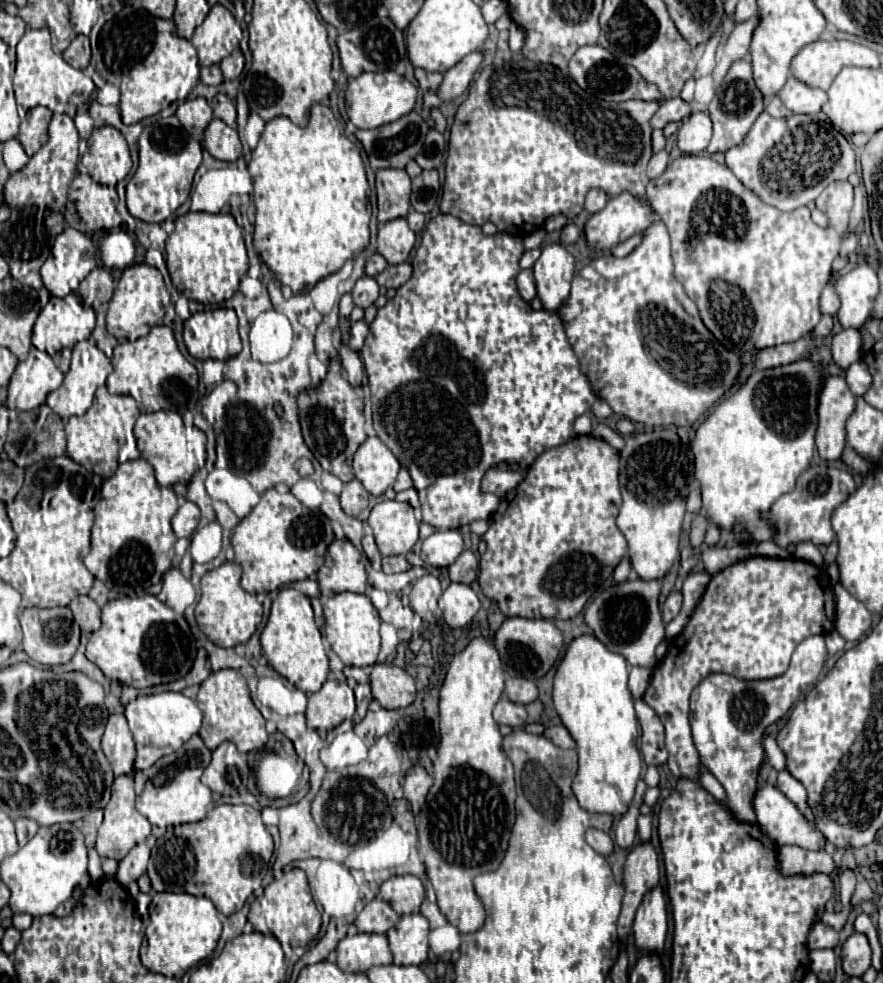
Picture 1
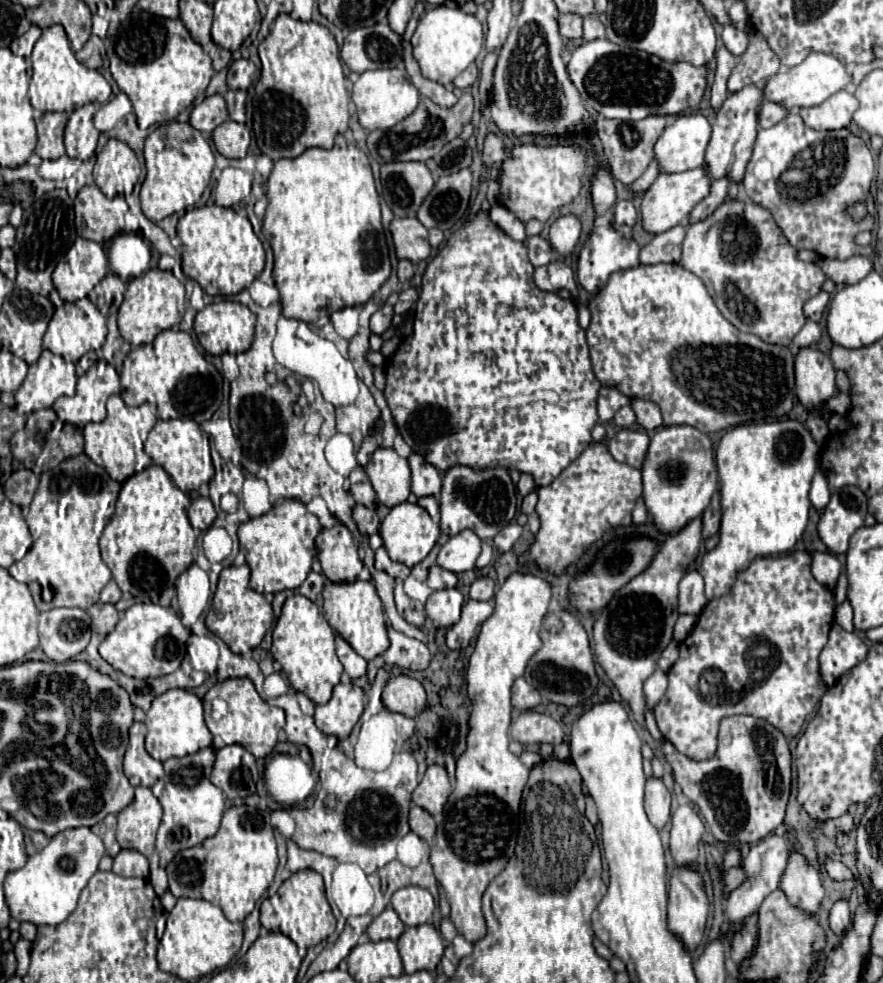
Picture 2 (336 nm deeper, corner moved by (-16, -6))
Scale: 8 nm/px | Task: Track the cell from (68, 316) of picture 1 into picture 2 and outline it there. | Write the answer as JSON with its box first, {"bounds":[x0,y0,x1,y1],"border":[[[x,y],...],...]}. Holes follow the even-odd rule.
{"bounds":[44,299,106,363],"border":[[[80,299],[74,303],[64,303],[54,311],[48,323],[48,331],[44,335],[44,349],[76,363],[84,353],[100,349],[104,345],[104,339],[106,339],[106,317],[94,307],[90,299]]]}

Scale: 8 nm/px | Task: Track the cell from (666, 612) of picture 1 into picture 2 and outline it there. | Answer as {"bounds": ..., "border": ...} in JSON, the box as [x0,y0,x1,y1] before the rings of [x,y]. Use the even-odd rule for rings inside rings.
{"bounds":[678,569,708,615],"border":[[[690,569],[678,585],[678,613],[686,615],[700,615],[706,607],[708,599],[704,597],[704,579],[696,569]]]}

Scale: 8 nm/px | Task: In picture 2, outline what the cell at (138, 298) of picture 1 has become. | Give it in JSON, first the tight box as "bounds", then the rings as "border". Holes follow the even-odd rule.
{"bounds":[118,269,186,345],"border":[[[150,269],[144,275],[132,279],[124,293],[124,303],[118,311],[118,329],[124,341],[134,345],[152,343],[160,331],[172,329],[182,321],[179,304],[185,300],[186,290],[183,283],[178,281],[172,271]]]}

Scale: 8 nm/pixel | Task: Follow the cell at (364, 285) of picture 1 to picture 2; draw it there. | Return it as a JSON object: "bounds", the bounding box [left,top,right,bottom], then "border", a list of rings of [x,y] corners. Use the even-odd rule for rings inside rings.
{"bounds":[370,303,394,335],"border":[[[386,303],[380,311],[376,311],[376,313],[372,315],[372,319],[370,319],[370,329],[372,329],[372,333],[382,335],[382,333],[390,327],[392,315],[394,315],[394,309],[392,309],[388,303]]]}

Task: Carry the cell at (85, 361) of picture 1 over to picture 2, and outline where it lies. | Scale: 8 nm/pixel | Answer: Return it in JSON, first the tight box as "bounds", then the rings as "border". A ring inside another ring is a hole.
{"bounds":[52,359,120,427],"border":[[[100,359],[98,363],[94,363],[80,379],[76,385],[76,395],[74,397],[60,397],[56,399],[56,403],[52,405],[52,409],[56,411],[58,419],[64,423],[72,423],[76,427],[84,427],[86,423],[98,423],[104,419],[106,415],[106,399],[110,395],[120,393],[120,377],[116,373],[116,369],[106,363],[104,359]]]}

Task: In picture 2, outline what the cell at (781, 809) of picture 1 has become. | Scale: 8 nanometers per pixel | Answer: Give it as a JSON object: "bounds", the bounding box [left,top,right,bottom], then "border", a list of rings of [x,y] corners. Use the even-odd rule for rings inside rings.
{"bounds":[780,853,824,915],"border":[[[800,853],[790,855],[788,867],[782,875],[780,889],[786,893],[790,905],[802,911],[808,911],[812,915],[818,913],[820,901],[824,899],[824,887],[820,881],[820,873]]]}

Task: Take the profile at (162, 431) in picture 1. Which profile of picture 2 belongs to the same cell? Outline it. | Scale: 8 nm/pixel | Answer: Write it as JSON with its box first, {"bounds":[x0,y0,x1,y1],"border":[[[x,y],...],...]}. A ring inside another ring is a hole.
{"bounds":[144,419,214,493],"border":[[[158,419],[154,429],[148,433],[148,439],[144,441],[144,451],[152,457],[156,465],[166,469],[166,473],[184,493],[198,491],[198,487],[202,483],[208,483],[214,475],[208,439],[200,431],[198,423],[192,419],[170,419],[170,421]]]}

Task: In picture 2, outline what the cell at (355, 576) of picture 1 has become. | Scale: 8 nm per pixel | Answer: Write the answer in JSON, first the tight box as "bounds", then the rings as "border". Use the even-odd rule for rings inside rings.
{"bounds":[316,521,362,583],"border":[[[340,521],[320,531],[316,537],[316,557],[322,565],[322,573],[334,583],[352,583],[362,571],[358,545],[348,527]]]}

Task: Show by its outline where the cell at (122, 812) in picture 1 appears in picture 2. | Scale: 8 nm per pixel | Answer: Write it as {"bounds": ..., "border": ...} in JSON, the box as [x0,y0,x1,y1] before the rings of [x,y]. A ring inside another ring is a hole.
{"bounds":[116,787,168,879],"border":[[[136,787],[136,797],[134,797],[134,803],[128,805],[126,809],[122,809],[118,813],[118,829],[116,829],[116,841],[120,843],[122,849],[134,849],[134,851],[140,851],[142,855],[148,857],[150,861],[150,867],[154,869],[154,875],[163,874],[163,878],[149,878],[149,879],[168,879],[165,869],[159,865],[159,856],[156,855],[156,831],[158,831],[158,825],[160,825],[160,819],[162,819],[162,807],[158,803],[158,799],[152,795],[152,791],[148,787]]]}

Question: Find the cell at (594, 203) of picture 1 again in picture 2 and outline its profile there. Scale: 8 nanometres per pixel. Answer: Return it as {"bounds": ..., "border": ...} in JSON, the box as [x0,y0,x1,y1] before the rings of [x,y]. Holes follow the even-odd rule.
{"bounds":[614,199,638,227],"border":[[[628,199],[618,201],[618,203],[616,203],[616,209],[614,209],[614,223],[616,223],[616,225],[634,227],[636,221],[638,221],[638,213],[636,213],[632,201],[628,201]]]}

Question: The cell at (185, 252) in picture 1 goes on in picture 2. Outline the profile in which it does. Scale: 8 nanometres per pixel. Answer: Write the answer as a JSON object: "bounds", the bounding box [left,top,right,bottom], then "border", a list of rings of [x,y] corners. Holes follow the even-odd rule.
{"bounds":[178,205,264,295],"border":[[[204,205],[204,207],[194,207],[188,209],[180,221],[178,221],[178,237],[182,241],[182,271],[198,281],[198,285],[208,293],[208,295],[236,295],[242,289],[248,289],[250,283],[262,273],[264,269],[264,247],[256,233],[252,231],[252,225],[248,217],[238,215],[234,209],[228,207],[218,207],[218,205]]]}

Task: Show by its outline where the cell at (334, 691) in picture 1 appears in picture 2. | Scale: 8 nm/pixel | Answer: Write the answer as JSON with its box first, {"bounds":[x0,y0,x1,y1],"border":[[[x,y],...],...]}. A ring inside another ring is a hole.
{"bounds":[314,683,366,739],"border":[[[338,683],[334,687],[332,699],[324,705],[316,705],[314,723],[324,735],[336,735],[338,739],[346,739],[352,727],[358,723],[362,711],[366,707],[366,693],[348,683]]]}

